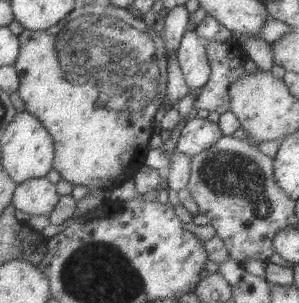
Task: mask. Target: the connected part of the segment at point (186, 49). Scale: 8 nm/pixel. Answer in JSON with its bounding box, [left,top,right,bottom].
[177,31,212,89]

